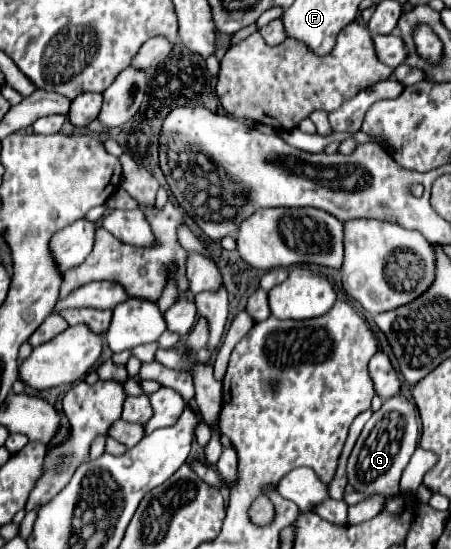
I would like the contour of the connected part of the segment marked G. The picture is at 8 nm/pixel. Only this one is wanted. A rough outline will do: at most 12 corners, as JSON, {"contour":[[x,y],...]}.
{"contour":[[397,394],[365,424],[349,484],[391,496],[419,442],[417,406]]}

